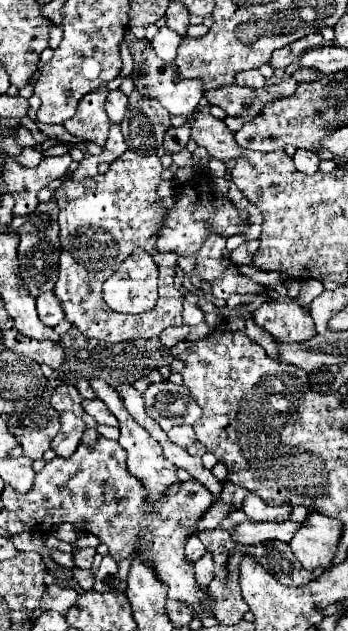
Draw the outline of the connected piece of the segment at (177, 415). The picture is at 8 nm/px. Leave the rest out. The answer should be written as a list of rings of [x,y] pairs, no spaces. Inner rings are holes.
[[[172,382],[148,386],[144,392],[144,406],[146,414],[166,432],[180,424],[194,424],[202,414],[200,406],[190,398],[190,390],[186,390],[184,384]]]

